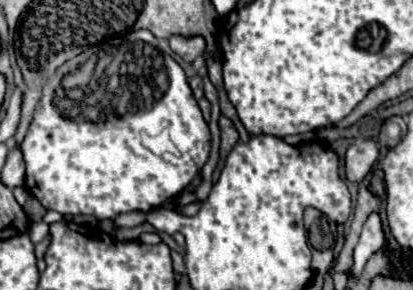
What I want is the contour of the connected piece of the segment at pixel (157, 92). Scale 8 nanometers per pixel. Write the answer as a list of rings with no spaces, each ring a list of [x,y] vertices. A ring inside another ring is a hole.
[[[149,30],[129,32],[111,42],[93,46],[57,68],[55,76],[43,86],[43,98],[33,114],[33,122],[21,142],[27,164],[25,188],[47,208],[61,214],[95,216],[111,220],[121,212],[151,212],[181,194],[183,188],[201,172],[209,160],[211,132],[193,96],[183,68],[165,52]],[[157,106],[161,120],[171,124],[171,140],[181,156],[153,154],[141,144],[141,116]]]

